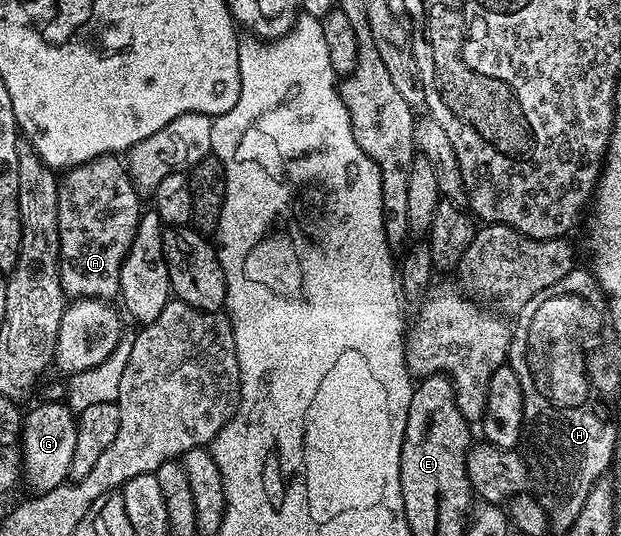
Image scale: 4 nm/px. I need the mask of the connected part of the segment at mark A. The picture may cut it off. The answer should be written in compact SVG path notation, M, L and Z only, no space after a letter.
M117 155L76 165L59 182L60 283L64 293L71 299L114 298L120 292L123 259L135 239L143 212L139 190Z

